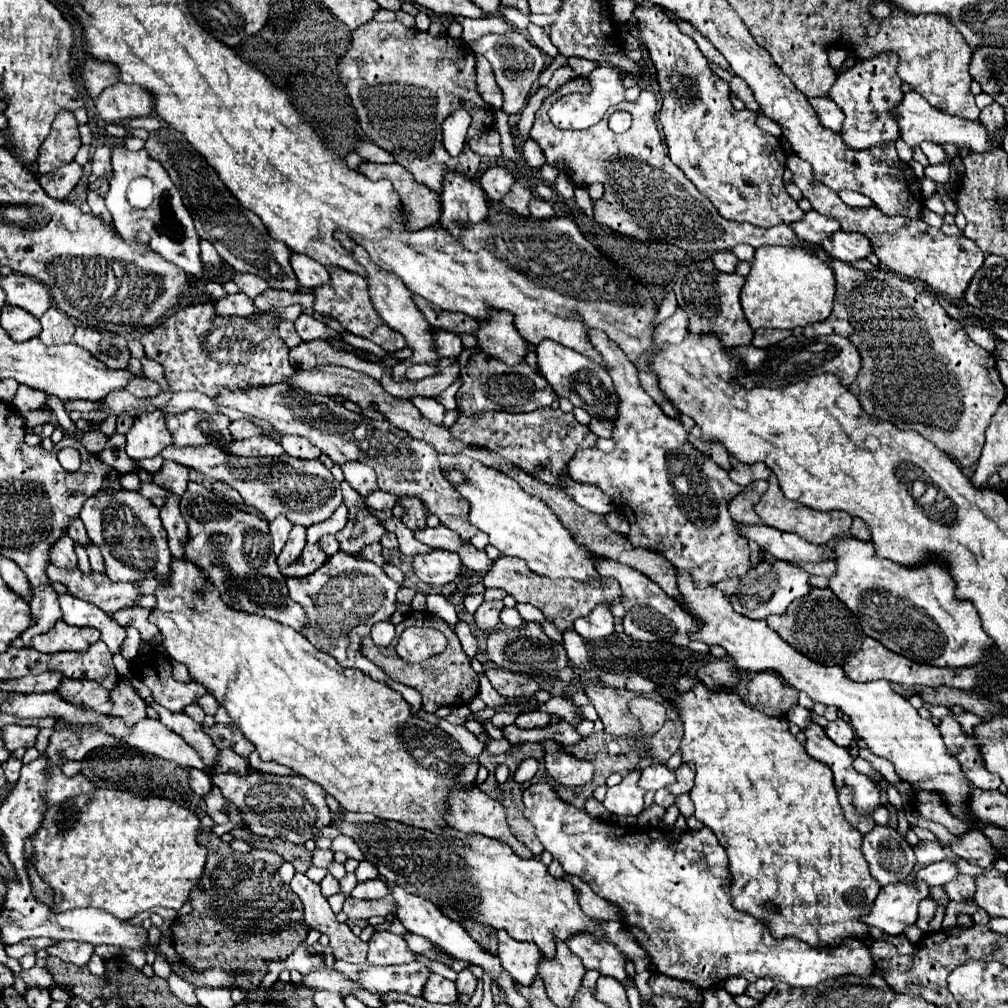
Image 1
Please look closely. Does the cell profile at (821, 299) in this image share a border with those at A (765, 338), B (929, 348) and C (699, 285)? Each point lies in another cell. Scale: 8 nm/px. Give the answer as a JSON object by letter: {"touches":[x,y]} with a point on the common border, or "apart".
{"A":{"touches":[773,328]},"B":{"touches":[834,292]},"C":{"touches":[742,308]}}

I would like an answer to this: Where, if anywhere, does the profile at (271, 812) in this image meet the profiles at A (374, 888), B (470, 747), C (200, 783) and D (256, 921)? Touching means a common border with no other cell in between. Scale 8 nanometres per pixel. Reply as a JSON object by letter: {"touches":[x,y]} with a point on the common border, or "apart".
{"A":"apart","B":"apart","C":{"touches":[211,781]},"D":"apart"}

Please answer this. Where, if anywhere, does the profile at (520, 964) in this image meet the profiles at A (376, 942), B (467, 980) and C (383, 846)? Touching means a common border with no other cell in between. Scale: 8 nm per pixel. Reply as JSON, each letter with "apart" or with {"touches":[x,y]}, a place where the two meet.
{"A":"apart","B":"apart","C":{"touches":[520,940]}}

